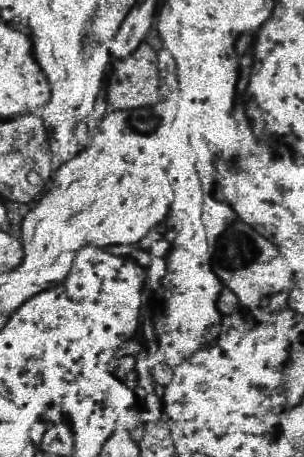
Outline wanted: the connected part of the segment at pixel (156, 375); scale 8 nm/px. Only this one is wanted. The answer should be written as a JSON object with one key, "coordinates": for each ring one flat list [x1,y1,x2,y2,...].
{"coordinates":[[161,363,161,365,155,365,153,371,151,371,155,383,159,385,165,385,169,379,171,379,171,367,167,363]]}

